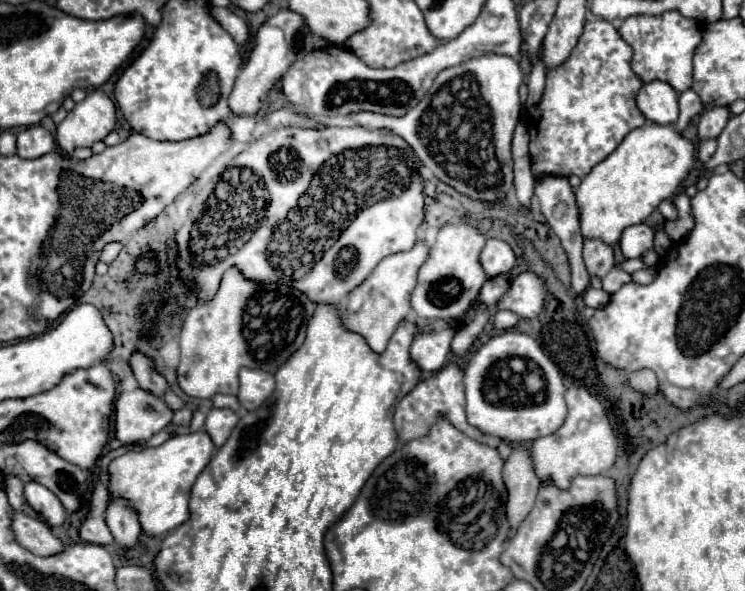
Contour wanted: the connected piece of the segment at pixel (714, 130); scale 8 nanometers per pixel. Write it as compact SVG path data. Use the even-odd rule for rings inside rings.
M715 106L715 108L703 110L701 118L699 118L699 124L697 124L699 142L709 140L709 138L717 138L723 132L727 120L729 120L729 108Z

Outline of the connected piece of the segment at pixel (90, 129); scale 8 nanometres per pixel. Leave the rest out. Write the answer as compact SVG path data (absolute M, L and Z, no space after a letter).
M95 90L57 124L55 142L65 154L73 154L75 148L93 146L97 140L103 140L115 128L115 104L113 100Z

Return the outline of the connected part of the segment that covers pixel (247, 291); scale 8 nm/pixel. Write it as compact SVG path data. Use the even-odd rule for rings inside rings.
M231 268L229 272L225 272L215 298L211 302L199 302L185 318L181 332L181 362L177 368L177 382L181 390L187 396L205 398L205 400L213 398L219 392L237 396L239 392L237 374L241 368L269 370L271 374L275 374L281 368L281 364L285 364L285 360L289 360L289 356L297 352L297 346L301 348L301 344L305 342L307 326L313 318L313 312L315 312L315 304L295 288L289 288L285 284L279 286L253 284L245 280L237 272L237 268Z

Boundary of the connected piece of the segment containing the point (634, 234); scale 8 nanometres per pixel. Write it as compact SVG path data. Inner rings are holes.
M635 224L625 228L619 240L625 258L643 258L653 248L653 228L647 224Z

